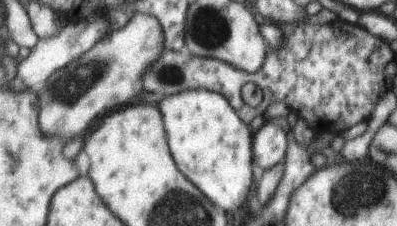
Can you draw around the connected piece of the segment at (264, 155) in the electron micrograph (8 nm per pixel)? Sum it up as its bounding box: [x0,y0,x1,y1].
[254,121,286,169]

